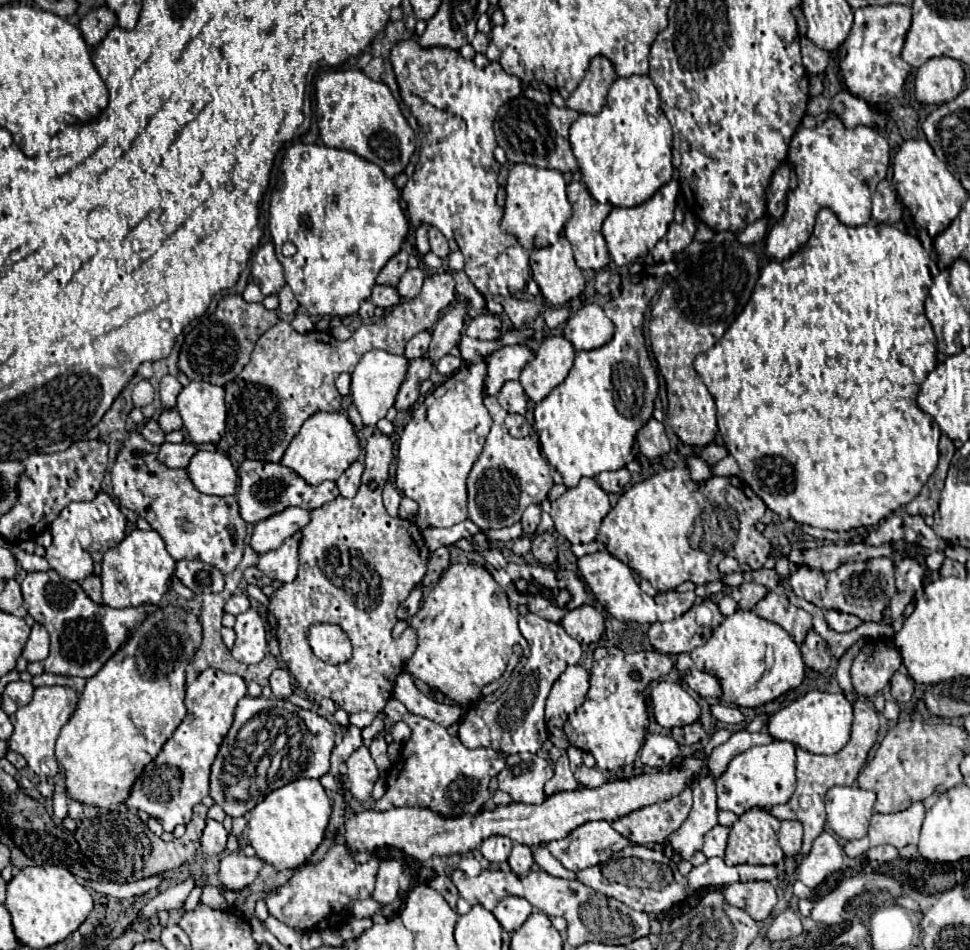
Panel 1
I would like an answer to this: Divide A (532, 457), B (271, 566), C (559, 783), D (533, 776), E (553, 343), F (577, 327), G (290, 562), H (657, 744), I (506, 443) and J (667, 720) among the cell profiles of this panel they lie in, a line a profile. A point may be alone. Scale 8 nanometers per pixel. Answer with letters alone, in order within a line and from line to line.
A I
B G
C
D
E
F
H
J

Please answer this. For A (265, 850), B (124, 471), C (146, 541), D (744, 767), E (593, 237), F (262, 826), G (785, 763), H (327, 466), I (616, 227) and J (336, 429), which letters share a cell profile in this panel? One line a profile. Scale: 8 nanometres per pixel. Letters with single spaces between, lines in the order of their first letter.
A F
B
C
D G
E
H J
I

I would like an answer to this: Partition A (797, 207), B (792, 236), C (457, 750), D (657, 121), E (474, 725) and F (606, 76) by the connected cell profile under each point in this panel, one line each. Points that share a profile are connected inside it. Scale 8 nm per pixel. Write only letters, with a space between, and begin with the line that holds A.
A B
C
D
E
F

